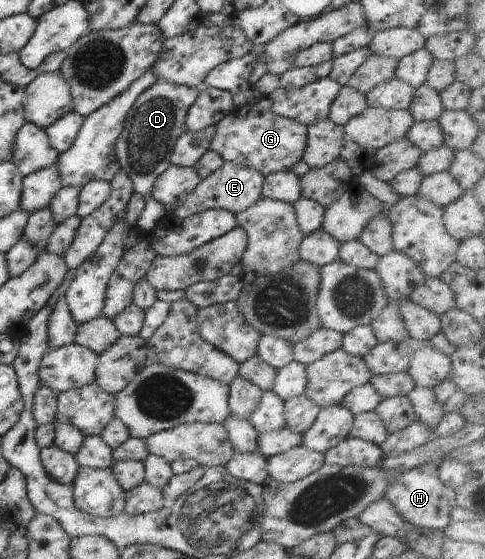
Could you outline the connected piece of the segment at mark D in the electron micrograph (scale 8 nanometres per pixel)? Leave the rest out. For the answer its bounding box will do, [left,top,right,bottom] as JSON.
[115,81,199,234]

